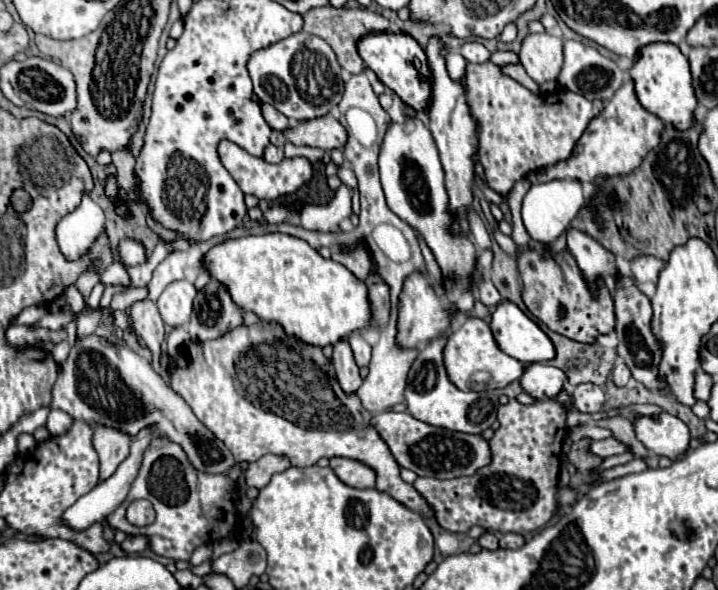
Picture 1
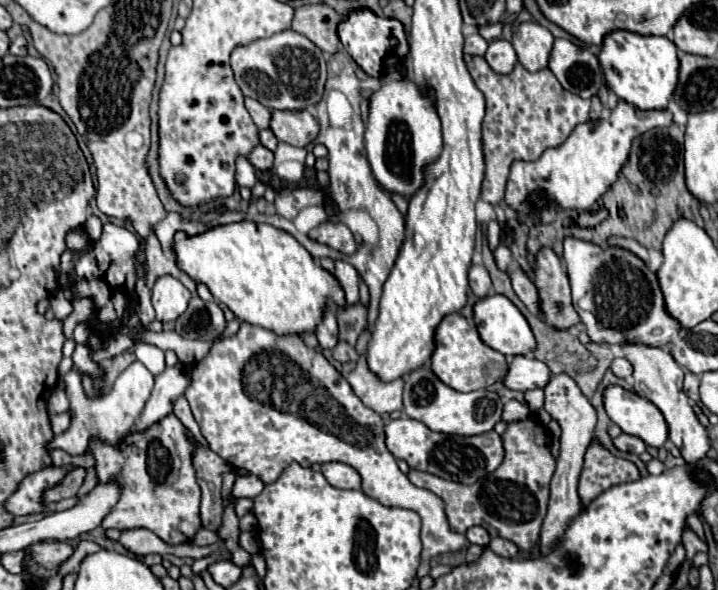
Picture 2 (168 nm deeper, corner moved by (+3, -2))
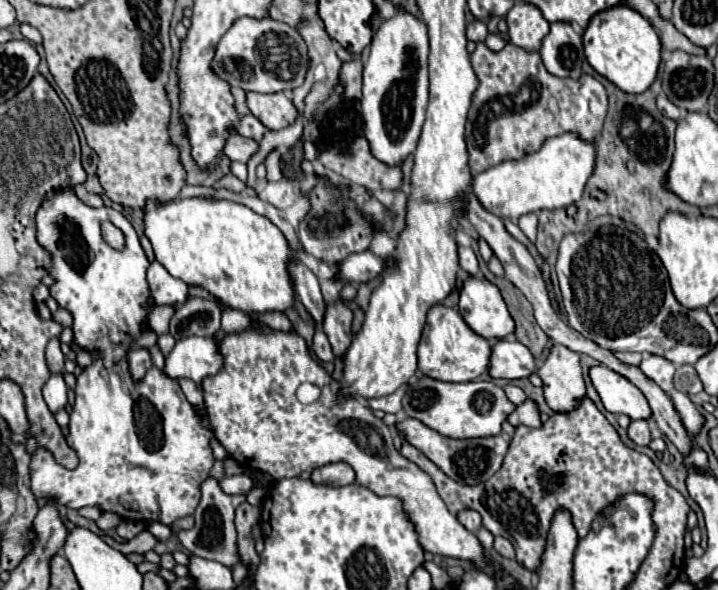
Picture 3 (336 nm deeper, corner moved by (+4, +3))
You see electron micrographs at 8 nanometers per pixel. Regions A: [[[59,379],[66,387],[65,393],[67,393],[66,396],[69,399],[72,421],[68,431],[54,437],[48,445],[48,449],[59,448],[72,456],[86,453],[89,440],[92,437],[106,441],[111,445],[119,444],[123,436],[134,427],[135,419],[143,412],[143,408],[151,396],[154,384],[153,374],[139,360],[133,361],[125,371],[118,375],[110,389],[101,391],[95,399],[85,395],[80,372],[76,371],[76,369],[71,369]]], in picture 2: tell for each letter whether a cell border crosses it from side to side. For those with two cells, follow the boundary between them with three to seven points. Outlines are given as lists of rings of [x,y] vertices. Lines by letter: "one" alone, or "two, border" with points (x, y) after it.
A: one

